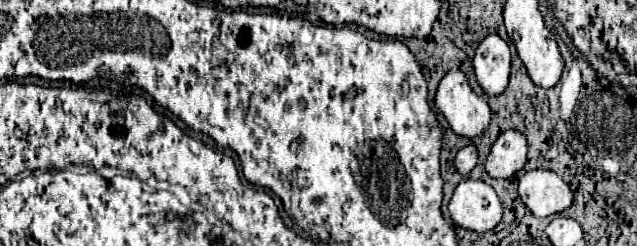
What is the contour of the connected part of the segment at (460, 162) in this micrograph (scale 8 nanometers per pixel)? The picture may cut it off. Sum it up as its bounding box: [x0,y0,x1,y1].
[455,144,477,174]

